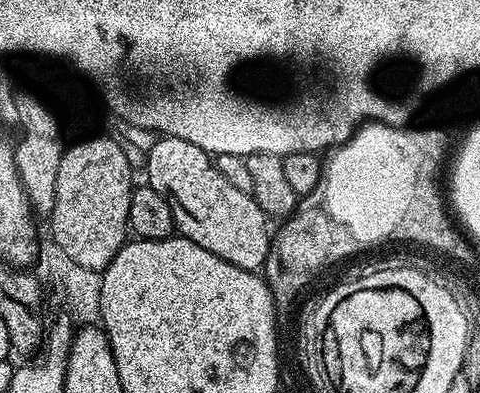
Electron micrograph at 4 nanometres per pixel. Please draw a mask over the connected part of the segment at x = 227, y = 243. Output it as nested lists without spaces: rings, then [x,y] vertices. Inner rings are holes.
[[[160,136],[152,143],[151,149],[149,147],[146,150],[146,171],[146,184],[169,203],[169,207],[173,211],[175,228],[182,236],[197,243],[197,247],[205,247],[205,251],[209,251],[237,267],[252,271],[262,270],[271,250],[273,236],[272,230],[267,230],[269,219],[261,211],[261,207],[257,207],[257,203],[249,193],[237,191],[237,187],[233,187],[233,183],[229,183],[229,179],[225,179],[225,175],[221,175],[212,154],[197,147],[197,143],[189,143],[180,137]]]

